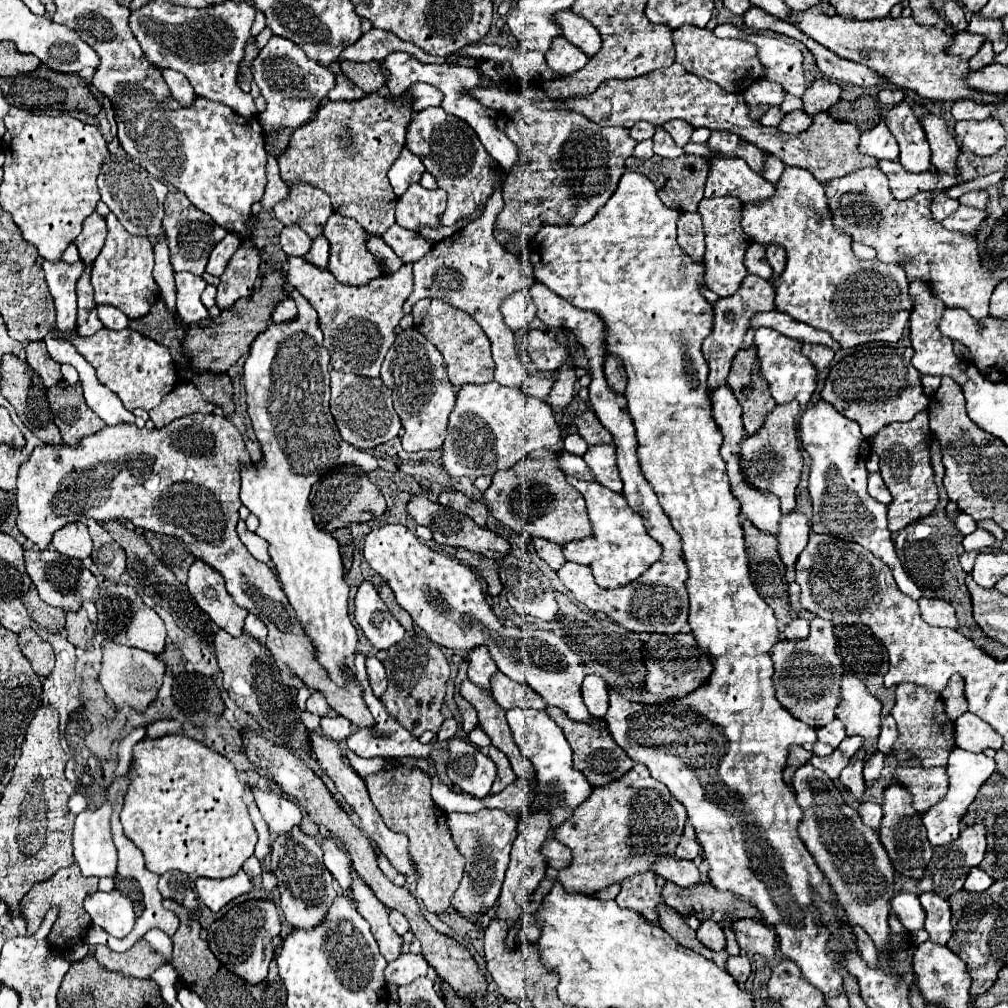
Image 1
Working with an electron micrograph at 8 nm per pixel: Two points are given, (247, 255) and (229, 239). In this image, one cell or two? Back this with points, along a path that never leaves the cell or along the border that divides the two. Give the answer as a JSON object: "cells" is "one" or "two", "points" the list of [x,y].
{"cells":"two","points":[[220,277],[225,272],[233,253],[241,245]]}

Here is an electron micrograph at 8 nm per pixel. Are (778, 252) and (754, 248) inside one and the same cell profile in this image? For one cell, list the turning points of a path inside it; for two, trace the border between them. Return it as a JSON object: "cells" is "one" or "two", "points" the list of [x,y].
{"cells":"two","points":[[766,246],[766,258],[769,262],[769,265],[771,266],[773,279]]}

